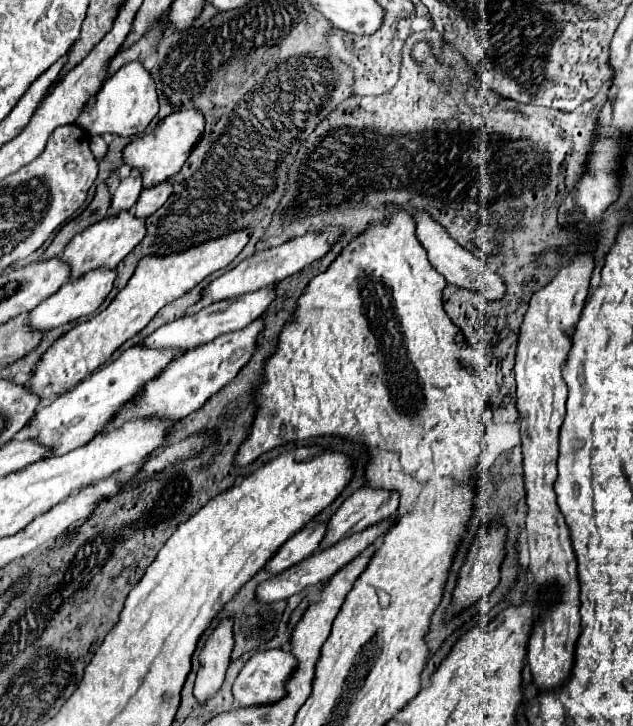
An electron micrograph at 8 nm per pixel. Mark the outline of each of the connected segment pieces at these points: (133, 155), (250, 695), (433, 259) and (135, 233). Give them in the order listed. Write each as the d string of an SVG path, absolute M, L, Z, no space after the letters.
M197 110L173 112L165 120L159 122L157 132L139 136L125 148L125 154L123 154L125 164L141 170L145 188L155 186L159 182L165 182L167 178L171 178L173 174L177 174L181 170L181 166L185 164L185 160L193 152L195 144L199 142L203 130L205 130L205 118L203 118L201 112L197 112Z
M267 650L267 652L257 652L241 670L233 684L233 696L239 706L257 706L257 704L273 704L279 702L285 696L285 684L291 678L293 670L297 668L297 658L285 650Z
M423 210L415 212L415 226L417 226L417 238L419 238L421 246L429 254L429 262L433 264L433 268L437 272L441 272L447 278L449 284L455 284L459 288L465 288L465 290L481 294L485 302L495 302L495 300L501 300L505 296L505 282L503 282L503 278L497 272L491 272L481 258L477 258L471 252L463 250L453 238L449 238L445 228L441 224L433 222L427 212L423 212Z
M123 210L117 216L107 216L101 222L89 226L87 230L83 230L81 234L77 234L65 248L63 252L63 262L67 262L73 270L71 280L83 276L89 270L95 270L99 266L107 266L107 268L115 268L143 238L145 238L145 220L133 216L131 210Z

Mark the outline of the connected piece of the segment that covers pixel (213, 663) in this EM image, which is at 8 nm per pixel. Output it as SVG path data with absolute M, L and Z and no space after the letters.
M225 616L217 624L217 628L209 634L201 654L199 654L199 672L195 680L195 698L197 702L205 702L221 688L225 670L231 660L233 650L233 618Z

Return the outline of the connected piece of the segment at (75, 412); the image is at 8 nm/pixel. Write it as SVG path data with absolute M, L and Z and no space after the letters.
M133 346L125 350L117 360L95 370L85 382L79 382L65 396L59 396L51 406L37 410L29 422L41 430L37 440L45 446L51 446L53 456L61 456L85 446L109 422L113 422L113 414L117 414L125 402L133 402L133 398L137 398L145 382L151 382L155 374L165 370L165 366L169 366L169 362L173 362L173 358L177 358L181 352L183 350L169 350L169 354L165 354L165 350L149 350L147 346Z

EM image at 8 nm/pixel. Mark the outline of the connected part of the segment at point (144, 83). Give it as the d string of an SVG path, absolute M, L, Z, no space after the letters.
M129 62L111 78L105 80L101 92L85 106L83 114L77 118L77 126L89 134L115 134L115 136L137 136L145 132L149 122L159 112L157 90L151 74L141 66L141 62Z

